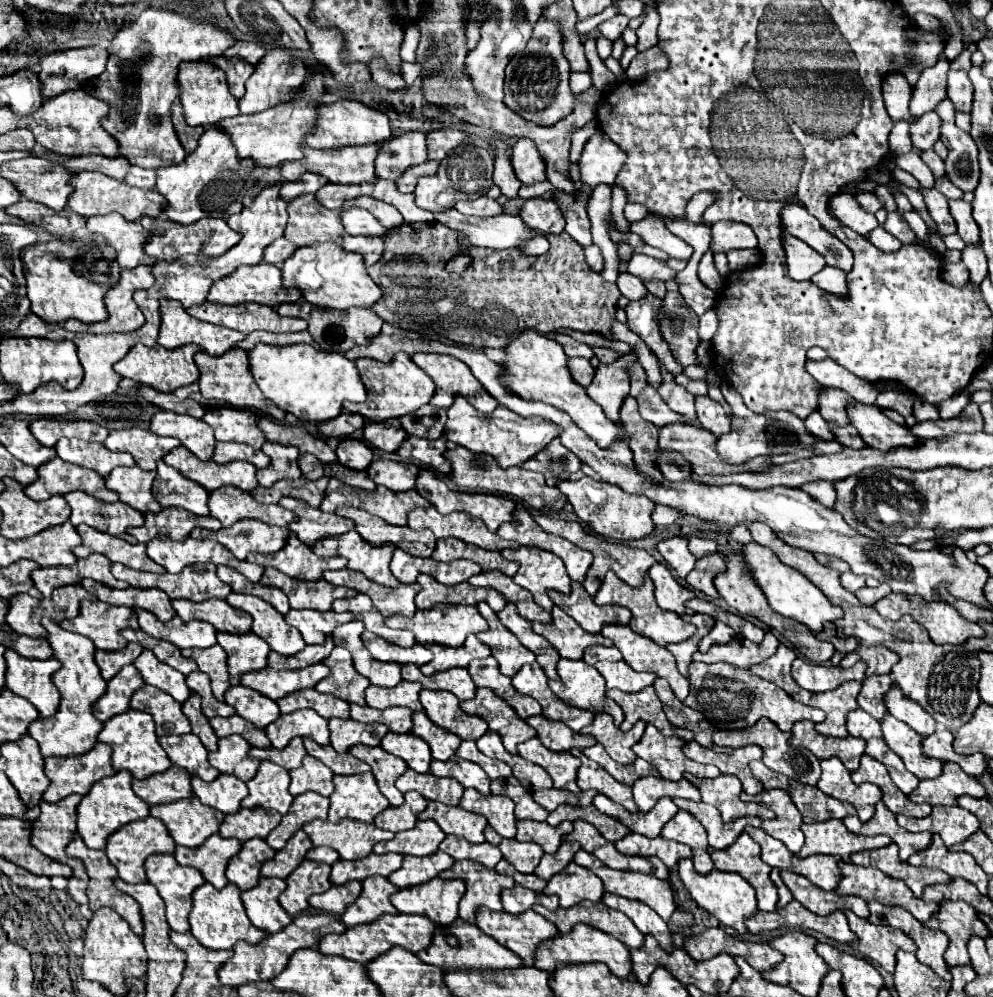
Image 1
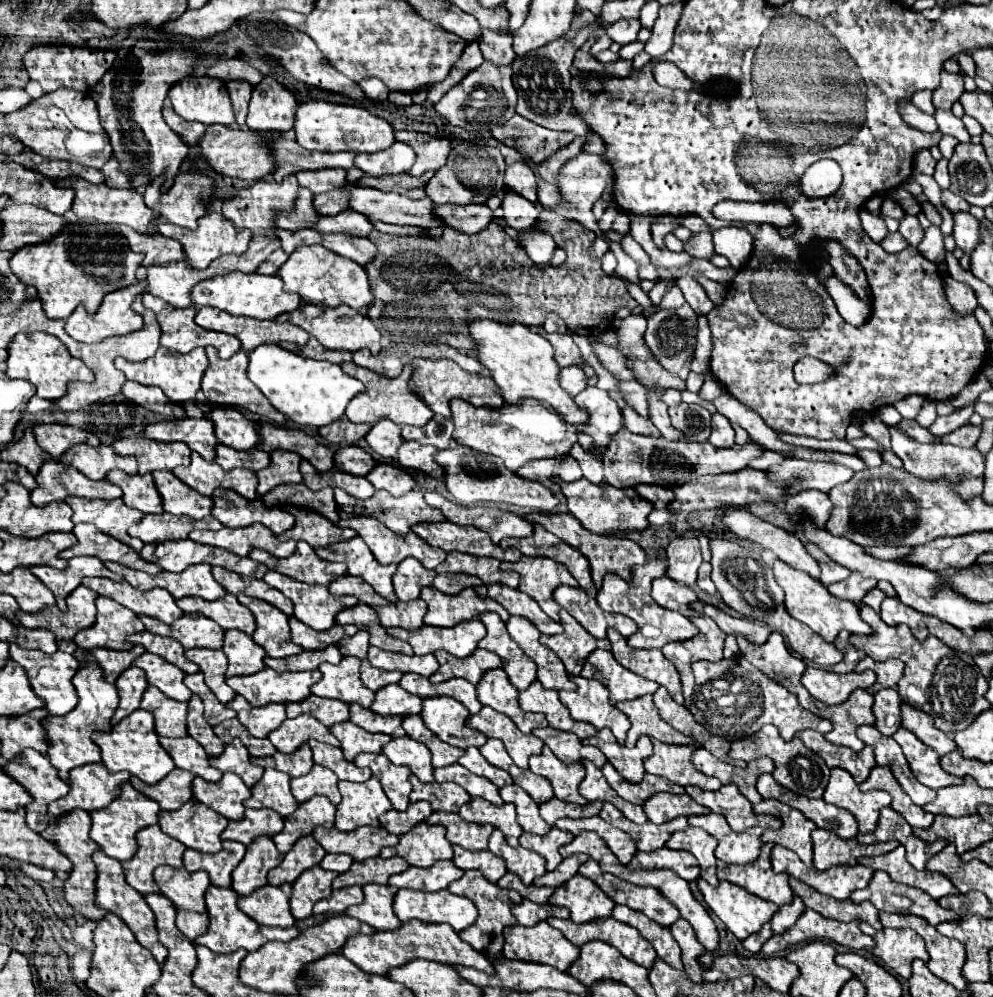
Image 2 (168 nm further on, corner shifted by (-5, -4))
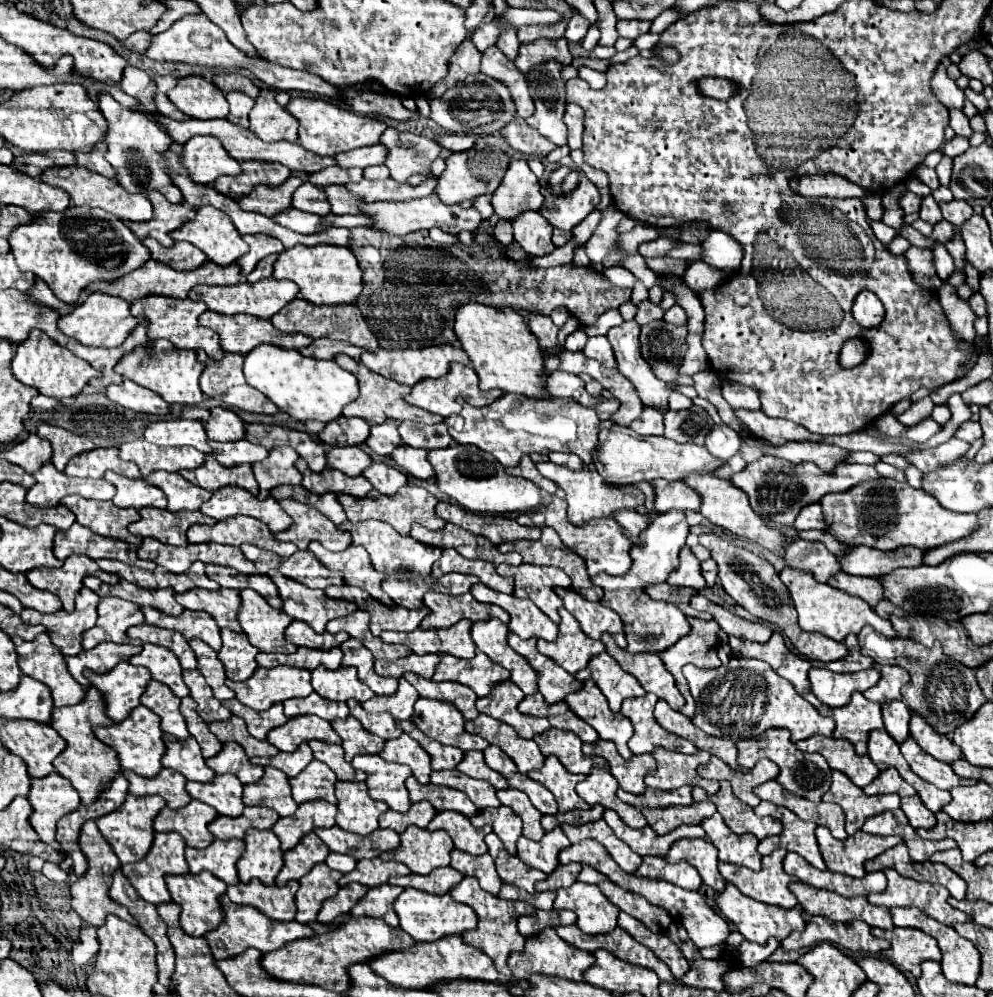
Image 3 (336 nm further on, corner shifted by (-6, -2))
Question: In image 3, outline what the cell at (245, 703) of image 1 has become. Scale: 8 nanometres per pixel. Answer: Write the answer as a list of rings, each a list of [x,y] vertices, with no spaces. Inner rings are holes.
[[[230,699],[226,703],[222,703],[224,707],[228,707],[232,711],[232,715],[242,717],[246,721],[246,727],[250,731],[252,737],[256,739],[266,739],[266,733],[278,725],[284,725],[288,719],[282,711],[282,703],[274,703],[270,709],[266,711],[254,711],[246,705],[242,705],[238,699]]]

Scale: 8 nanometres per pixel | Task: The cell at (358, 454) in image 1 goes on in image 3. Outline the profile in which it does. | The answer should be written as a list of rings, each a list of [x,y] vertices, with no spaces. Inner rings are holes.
[[[332,447],[326,457],[330,467],[346,475],[362,475],[362,471],[372,465],[372,459],[360,447]]]

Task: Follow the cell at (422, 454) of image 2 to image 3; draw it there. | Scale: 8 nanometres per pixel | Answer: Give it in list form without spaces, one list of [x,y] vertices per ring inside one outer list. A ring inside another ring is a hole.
[[[400,445],[392,453],[394,461],[404,473],[418,477],[418,479],[434,479],[434,469],[430,467],[426,455],[428,455],[426,449],[416,449],[408,445]]]

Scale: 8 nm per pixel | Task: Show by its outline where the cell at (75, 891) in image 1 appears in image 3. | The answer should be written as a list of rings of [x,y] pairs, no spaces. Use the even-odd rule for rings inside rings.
[[[86,821],[86,823],[82,825],[78,843],[80,843],[82,853],[84,853],[86,859],[88,859],[88,871],[86,871],[82,877],[78,877],[78,881],[74,881],[74,883],[70,885],[72,909],[74,909],[88,925],[96,925],[96,927],[100,927],[100,925],[104,923],[104,919],[106,919],[108,913],[114,913],[114,915],[118,915],[120,919],[126,919],[126,921],[130,921],[130,923],[136,923],[136,921],[130,917],[130,913],[126,911],[126,907],[114,903],[114,901],[108,897],[108,889],[110,889],[110,883],[112,883],[112,875],[114,875],[114,871],[120,867],[120,861],[118,861],[118,857],[114,855],[114,851],[112,851],[112,847],[108,845],[108,841],[100,835],[100,831],[98,831],[98,827],[96,827],[94,821]]]

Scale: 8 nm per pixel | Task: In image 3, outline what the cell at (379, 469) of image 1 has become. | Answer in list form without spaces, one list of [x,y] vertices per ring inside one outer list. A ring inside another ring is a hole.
[[[372,463],[362,475],[366,479],[370,479],[374,489],[380,491],[382,495],[394,495],[400,487],[404,487],[408,483],[408,477],[402,471],[386,465],[386,463]]]

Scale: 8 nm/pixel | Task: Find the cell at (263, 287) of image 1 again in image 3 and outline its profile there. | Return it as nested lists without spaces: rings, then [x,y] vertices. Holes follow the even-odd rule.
[[[262,279],[256,283],[238,283],[238,285],[228,285],[228,287],[194,287],[194,291],[190,291],[188,295],[194,301],[204,301],[208,305],[208,309],[222,313],[222,315],[234,315],[234,313],[242,313],[242,311],[232,311],[232,309],[244,309],[244,313],[260,317],[260,319],[270,319],[276,311],[280,311],[290,299],[298,297],[298,285],[292,281],[278,281],[278,279]]]

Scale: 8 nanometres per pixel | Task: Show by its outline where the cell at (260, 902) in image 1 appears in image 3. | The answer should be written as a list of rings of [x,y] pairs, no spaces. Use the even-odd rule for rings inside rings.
[[[256,879],[250,883],[238,883],[238,885],[228,887],[226,895],[230,897],[232,903],[252,905],[254,909],[258,909],[268,919],[292,921],[296,915],[296,905],[294,905],[296,889],[298,889],[296,881],[290,881],[282,887],[278,887],[278,885],[264,887]]]

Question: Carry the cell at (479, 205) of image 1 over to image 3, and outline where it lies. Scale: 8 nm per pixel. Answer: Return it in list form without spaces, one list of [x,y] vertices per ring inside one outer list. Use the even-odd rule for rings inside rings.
[[[436,195],[430,197],[422,197],[422,199],[412,199],[412,201],[402,201],[402,203],[368,203],[366,207],[362,207],[362,211],[366,215],[370,215],[374,219],[374,227],[382,229],[386,233],[392,235],[408,235],[412,231],[418,229],[430,229],[430,227],[438,227],[444,233],[460,233],[460,231],[474,231],[482,225],[482,215],[478,213],[478,209],[472,205],[468,209],[464,209],[462,205],[444,205]]]

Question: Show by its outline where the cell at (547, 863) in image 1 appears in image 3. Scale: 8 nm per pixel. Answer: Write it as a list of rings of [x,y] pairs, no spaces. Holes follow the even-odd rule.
[[[568,863],[568,865],[558,865],[554,873],[550,873],[548,879],[536,883],[536,891],[558,891],[562,887],[570,887],[580,873],[582,865],[580,863]]]

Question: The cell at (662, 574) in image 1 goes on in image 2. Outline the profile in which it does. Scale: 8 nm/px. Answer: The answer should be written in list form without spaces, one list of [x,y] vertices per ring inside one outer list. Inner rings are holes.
[[[659,577],[653,581],[651,597],[655,599],[657,605],[671,609],[671,611],[689,611],[691,603],[697,601],[697,595],[691,587],[675,583],[669,577]]]

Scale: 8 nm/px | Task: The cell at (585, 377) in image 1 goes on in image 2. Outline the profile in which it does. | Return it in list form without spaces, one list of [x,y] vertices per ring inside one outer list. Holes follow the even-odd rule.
[[[571,365],[571,367],[561,369],[559,381],[561,381],[561,387],[563,387],[571,397],[575,397],[577,393],[581,393],[581,391],[587,387],[587,377],[585,377],[583,369],[577,367],[577,365]]]

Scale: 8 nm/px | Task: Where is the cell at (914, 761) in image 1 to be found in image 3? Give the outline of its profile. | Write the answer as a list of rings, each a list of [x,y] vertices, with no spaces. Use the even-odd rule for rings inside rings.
[[[908,737],[908,739],[900,745],[900,751],[902,751],[902,755],[906,757],[908,765],[912,767],[912,771],[914,771],[920,779],[924,779],[924,781],[936,785],[938,789],[952,789],[952,787],[956,787],[956,785],[972,785],[972,783],[974,783],[972,779],[962,779],[962,777],[958,777],[948,763],[942,763],[942,761],[938,761],[938,759],[926,755],[926,753],[918,747],[918,743],[916,743],[912,737]]]

